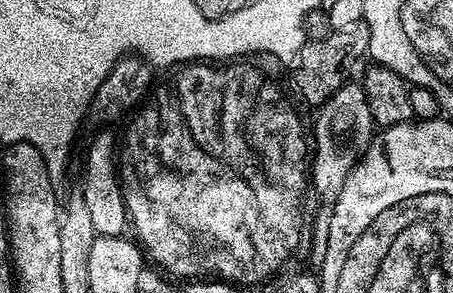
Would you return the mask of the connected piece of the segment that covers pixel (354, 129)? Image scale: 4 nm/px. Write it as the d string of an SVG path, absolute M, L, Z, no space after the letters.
M349 82L341 86L316 113L317 156L311 160L311 182L328 200L336 199L337 194L344 189L349 174L375 138L373 110L369 106L368 97L362 85L354 84Z

